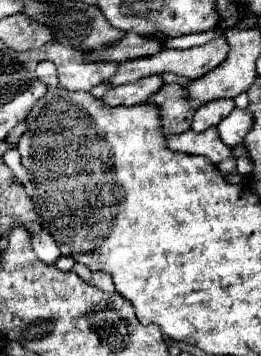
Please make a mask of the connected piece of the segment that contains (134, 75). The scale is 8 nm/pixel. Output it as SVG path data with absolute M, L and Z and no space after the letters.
M215 37L213 41L199 45L199 47L191 47L191 49L163 49L155 55L139 57L139 59L131 59L131 61L121 63L121 67L117 69L117 75L113 75L113 79L109 79L109 83L125 85L125 83L133 83L133 81L139 81L143 77L157 75L157 73L175 73L175 75L181 75L187 79L199 79L201 75L207 75L209 71L213 71L225 59L227 49L229 49L229 45L225 43L223 37Z

